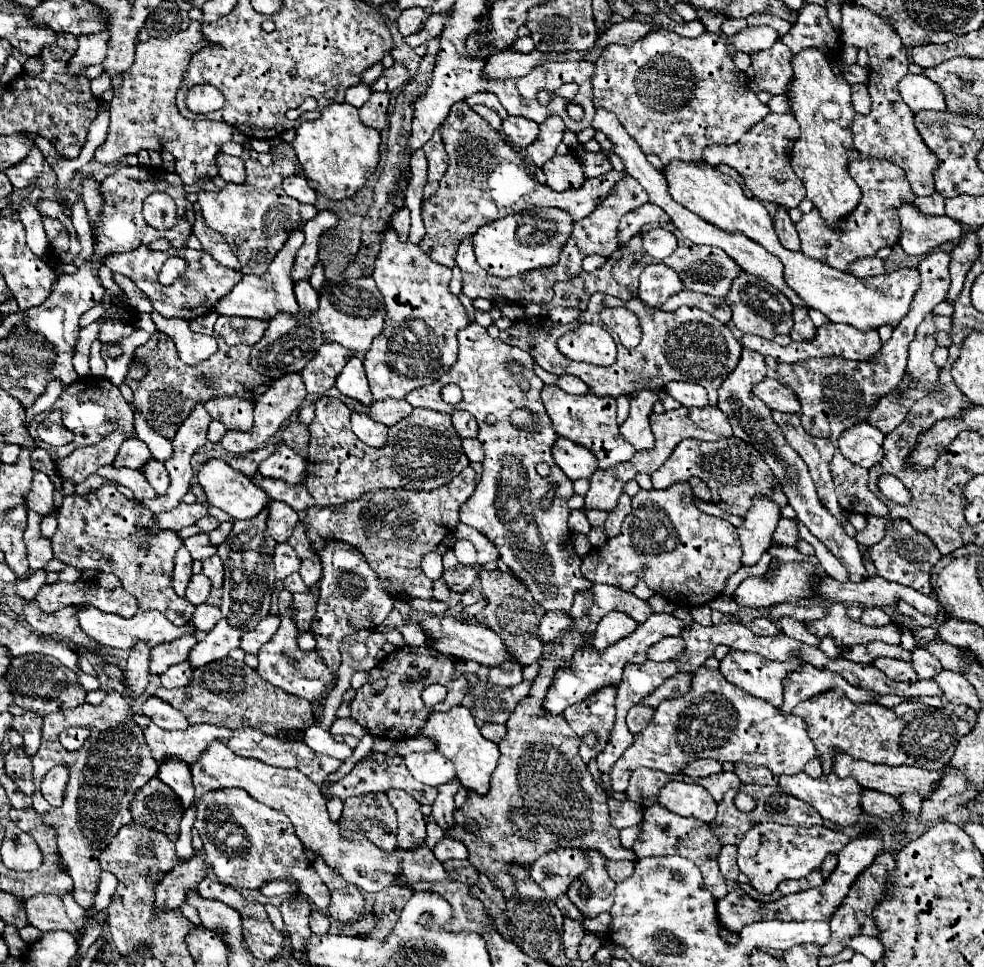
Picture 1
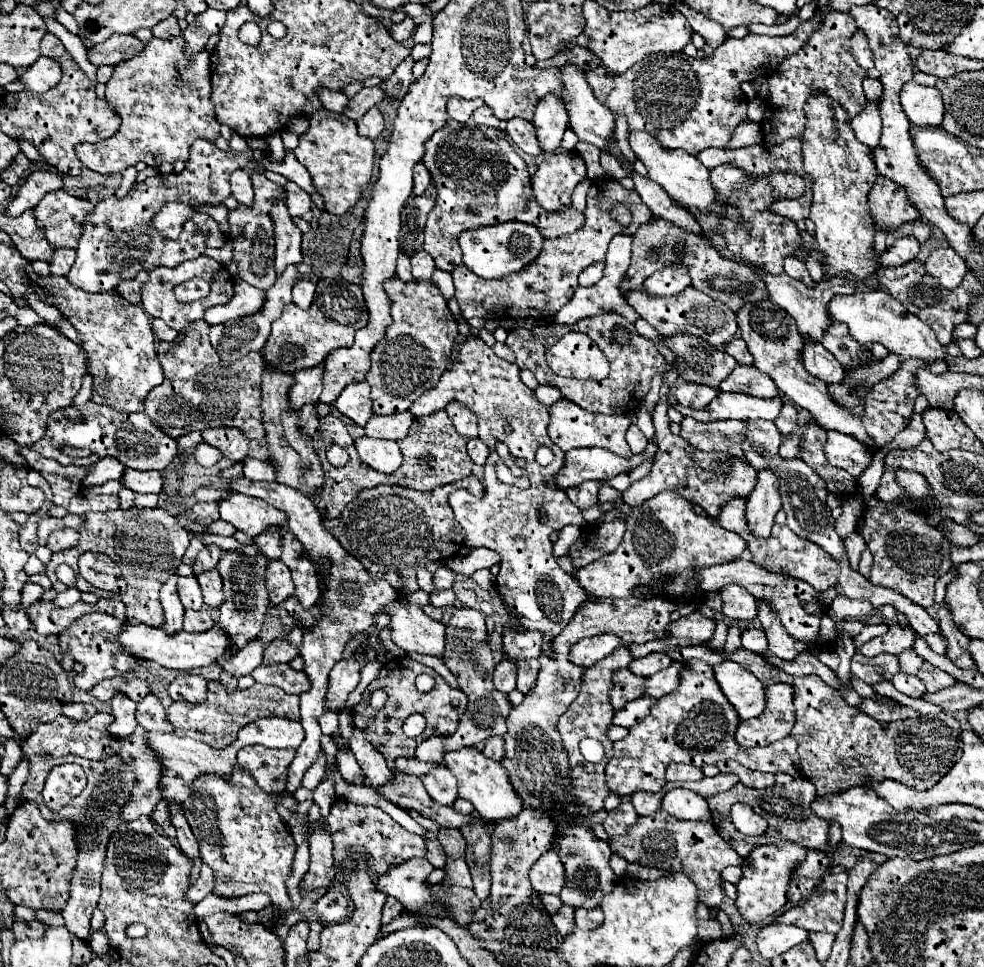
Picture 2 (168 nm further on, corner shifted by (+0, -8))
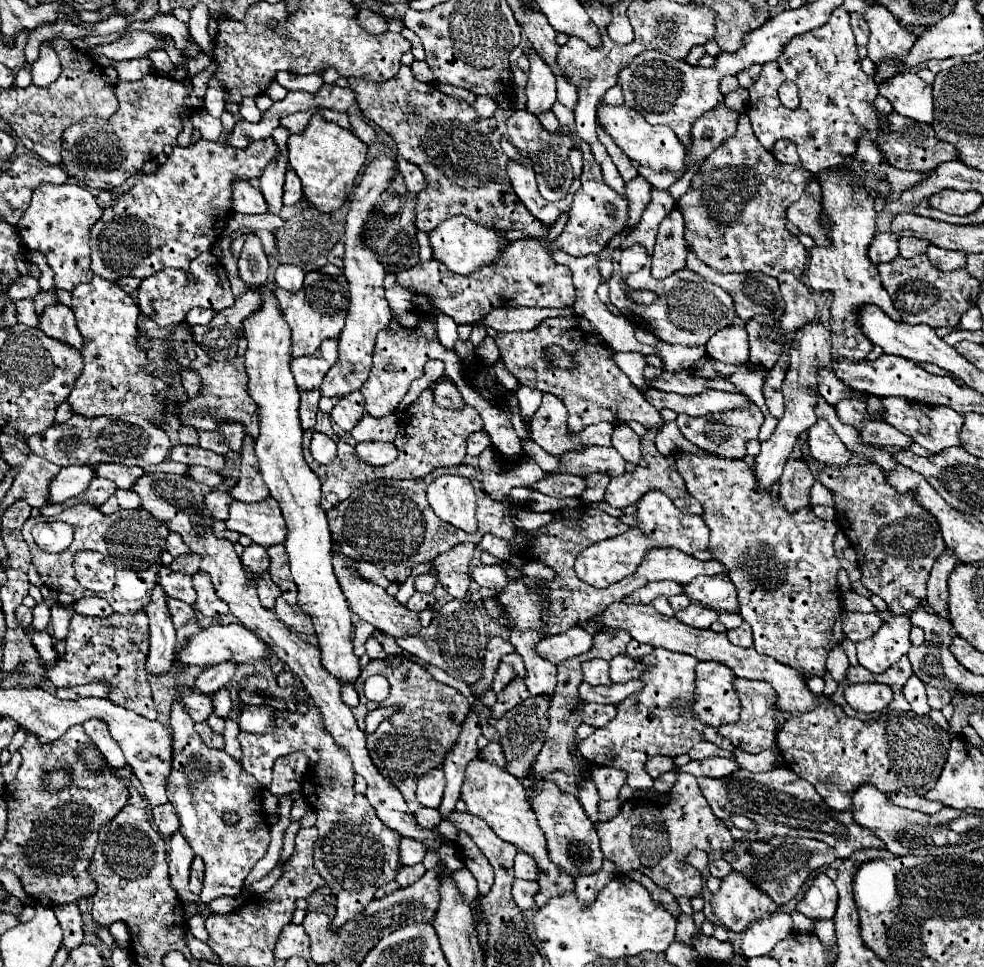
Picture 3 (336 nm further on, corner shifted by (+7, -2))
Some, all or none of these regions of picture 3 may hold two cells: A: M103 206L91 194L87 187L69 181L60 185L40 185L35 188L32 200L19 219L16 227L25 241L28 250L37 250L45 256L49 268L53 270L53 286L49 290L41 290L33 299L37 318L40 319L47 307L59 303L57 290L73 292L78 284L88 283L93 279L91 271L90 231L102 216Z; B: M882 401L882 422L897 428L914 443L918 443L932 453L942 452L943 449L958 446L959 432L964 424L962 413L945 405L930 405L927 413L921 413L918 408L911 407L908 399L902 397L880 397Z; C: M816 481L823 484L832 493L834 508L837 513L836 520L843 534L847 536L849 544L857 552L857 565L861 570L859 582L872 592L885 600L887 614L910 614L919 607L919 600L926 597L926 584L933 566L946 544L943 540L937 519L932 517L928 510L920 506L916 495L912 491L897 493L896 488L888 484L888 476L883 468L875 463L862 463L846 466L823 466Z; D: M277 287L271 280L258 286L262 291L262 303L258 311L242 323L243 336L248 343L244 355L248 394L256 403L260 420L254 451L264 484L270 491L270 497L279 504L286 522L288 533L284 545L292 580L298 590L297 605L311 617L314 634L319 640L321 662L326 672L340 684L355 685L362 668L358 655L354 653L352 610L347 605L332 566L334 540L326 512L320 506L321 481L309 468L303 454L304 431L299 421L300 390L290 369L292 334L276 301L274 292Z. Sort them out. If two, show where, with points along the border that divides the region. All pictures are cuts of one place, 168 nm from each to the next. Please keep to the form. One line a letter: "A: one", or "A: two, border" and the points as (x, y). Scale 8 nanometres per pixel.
A: one
B: one
C: one
D: one

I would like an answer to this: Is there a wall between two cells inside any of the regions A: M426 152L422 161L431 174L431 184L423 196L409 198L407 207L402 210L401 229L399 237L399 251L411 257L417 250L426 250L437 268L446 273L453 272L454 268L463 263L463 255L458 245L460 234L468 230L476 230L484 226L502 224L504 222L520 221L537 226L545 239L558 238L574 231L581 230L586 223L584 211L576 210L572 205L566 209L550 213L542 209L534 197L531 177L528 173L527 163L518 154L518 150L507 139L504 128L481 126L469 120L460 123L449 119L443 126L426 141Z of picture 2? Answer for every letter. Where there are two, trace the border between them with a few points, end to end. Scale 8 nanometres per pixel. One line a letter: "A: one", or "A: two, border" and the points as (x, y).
A: two, border (432, 180), (436, 192), (435, 200), (433, 207), (427, 214), (423, 227), (423, 248)

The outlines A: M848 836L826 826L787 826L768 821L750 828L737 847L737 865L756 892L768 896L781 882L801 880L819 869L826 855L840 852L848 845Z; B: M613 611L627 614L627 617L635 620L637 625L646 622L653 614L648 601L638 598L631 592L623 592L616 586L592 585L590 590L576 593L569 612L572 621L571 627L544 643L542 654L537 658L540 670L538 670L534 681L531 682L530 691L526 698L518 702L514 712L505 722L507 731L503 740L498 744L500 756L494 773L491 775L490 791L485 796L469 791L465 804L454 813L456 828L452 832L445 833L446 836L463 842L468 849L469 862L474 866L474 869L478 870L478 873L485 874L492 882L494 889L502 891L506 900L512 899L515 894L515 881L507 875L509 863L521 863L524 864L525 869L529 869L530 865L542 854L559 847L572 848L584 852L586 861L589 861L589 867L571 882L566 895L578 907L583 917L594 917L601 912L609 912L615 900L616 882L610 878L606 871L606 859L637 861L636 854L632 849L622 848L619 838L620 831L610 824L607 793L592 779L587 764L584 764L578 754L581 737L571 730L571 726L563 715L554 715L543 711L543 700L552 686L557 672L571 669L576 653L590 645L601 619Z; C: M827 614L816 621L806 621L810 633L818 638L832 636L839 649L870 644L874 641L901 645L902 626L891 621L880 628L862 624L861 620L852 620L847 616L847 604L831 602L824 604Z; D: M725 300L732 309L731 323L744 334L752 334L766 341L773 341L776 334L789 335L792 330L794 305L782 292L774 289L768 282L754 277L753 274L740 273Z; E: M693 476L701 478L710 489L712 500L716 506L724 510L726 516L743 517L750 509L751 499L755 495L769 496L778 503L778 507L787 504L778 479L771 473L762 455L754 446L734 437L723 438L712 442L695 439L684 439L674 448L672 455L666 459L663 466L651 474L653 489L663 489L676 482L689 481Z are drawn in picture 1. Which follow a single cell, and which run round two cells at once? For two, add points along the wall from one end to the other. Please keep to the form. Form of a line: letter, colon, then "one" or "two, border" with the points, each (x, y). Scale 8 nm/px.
A: one
B: two, border (582, 850), (589, 848), (597, 849), (607, 858)
C: one
D: one
E: one

